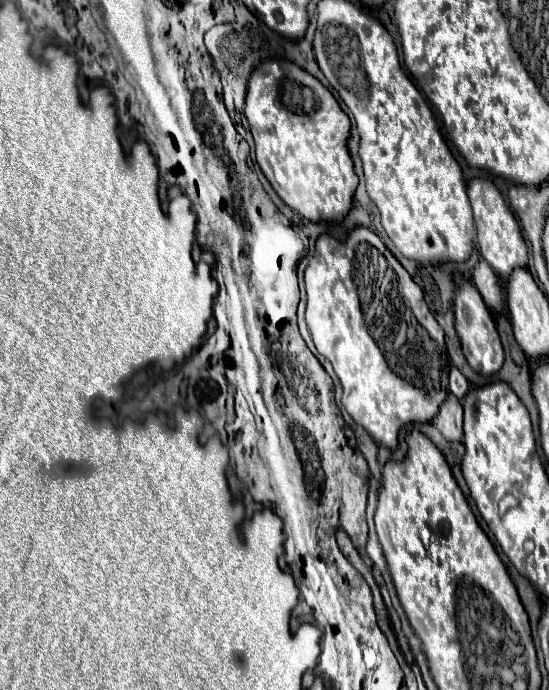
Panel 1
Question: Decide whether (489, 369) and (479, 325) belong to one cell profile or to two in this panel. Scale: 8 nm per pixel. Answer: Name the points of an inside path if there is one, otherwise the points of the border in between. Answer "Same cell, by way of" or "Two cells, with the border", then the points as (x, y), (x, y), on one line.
Same cell, by way of (486, 355)

